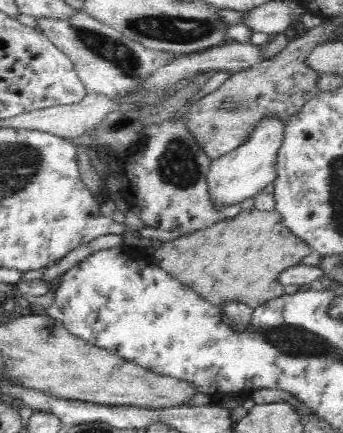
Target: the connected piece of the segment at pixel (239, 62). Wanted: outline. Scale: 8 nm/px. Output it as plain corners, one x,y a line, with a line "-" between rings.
228,41
226,44
211,47
205,51
189,53
188,55
177,55
171,64
159,68
147,82
143,82
139,87
143,87
145,91
164,89
171,83
181,80
183,77
193,78
199,72
212,74
214,72
231,72
231,74
235,74
236,72
251,68
251,66
261,64
261,62
269,59
269,56
263,52
263,45
251,44
251,42
241,43
238,41
231,43

